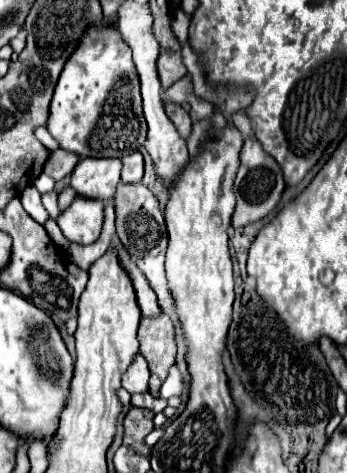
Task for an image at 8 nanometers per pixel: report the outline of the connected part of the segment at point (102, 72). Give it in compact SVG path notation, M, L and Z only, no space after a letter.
M116 23L88 29L60 73L46 127L62 149L80 157L124 157L128 151L142 147L148 131L132 49L122 39Z

